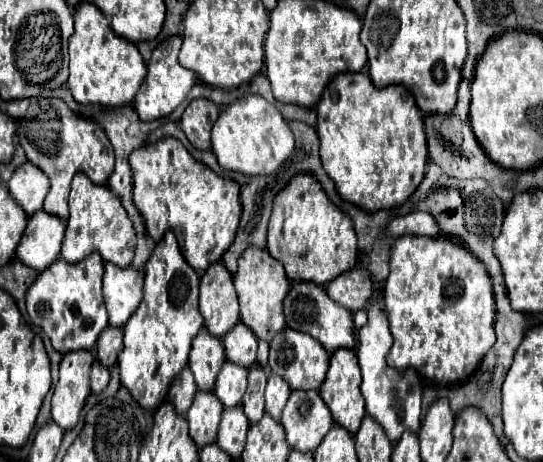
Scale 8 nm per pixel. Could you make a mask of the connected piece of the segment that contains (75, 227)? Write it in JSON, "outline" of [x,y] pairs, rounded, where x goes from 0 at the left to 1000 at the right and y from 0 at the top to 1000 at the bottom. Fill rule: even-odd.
{"outline":[[[140,374],[129,413],[129,465],[122,478],[122,513],[114,526],[114,556],[129,569],[151,565],[169,543],[188,548],[192,565],[203,565],[217,578],[236,578],[247,561],[247,487],[225,452],[225,439],[195,400],[173,400],[155,374]]]}

